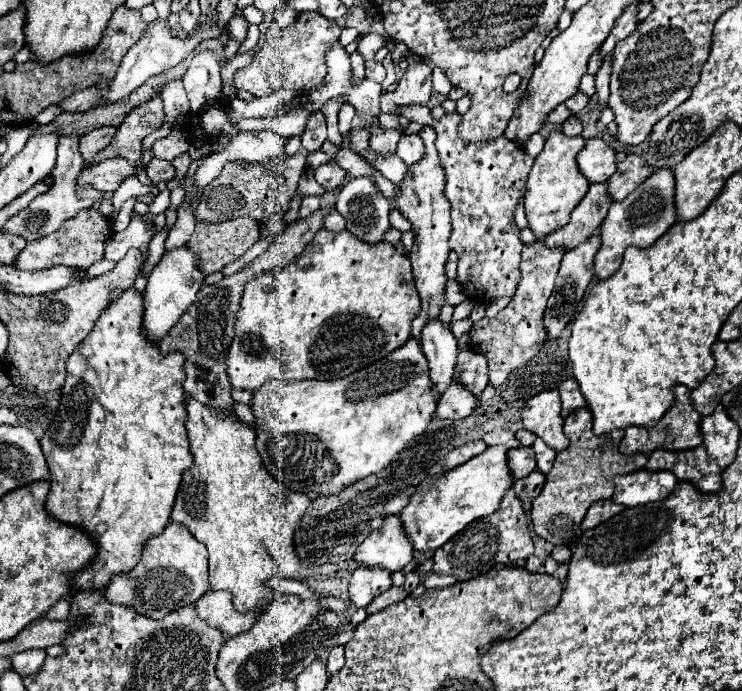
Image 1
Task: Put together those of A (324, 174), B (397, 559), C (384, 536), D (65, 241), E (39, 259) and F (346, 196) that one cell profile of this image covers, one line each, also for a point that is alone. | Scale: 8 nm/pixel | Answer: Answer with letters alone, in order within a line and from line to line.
A
B C
D E
F

